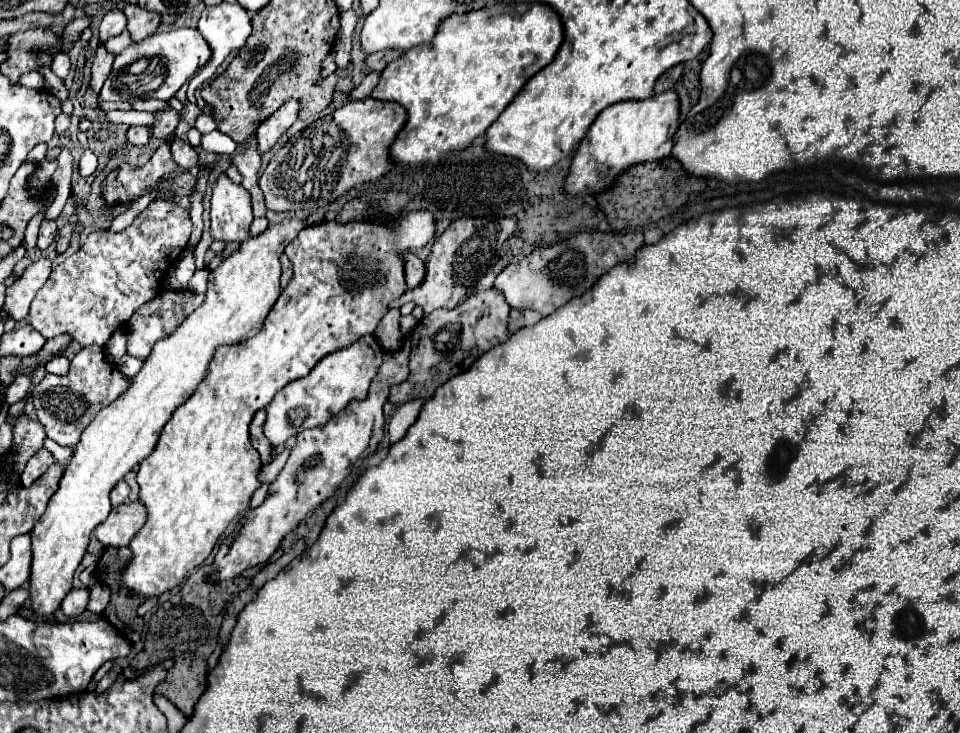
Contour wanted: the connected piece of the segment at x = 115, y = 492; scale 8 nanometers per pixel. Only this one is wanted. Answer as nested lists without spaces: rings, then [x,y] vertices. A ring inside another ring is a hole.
[[[118,481],[116,487],[112,489],[110,493],[110,499],[112,499],[112,505],[120,505],[120,503],[126,503],[128,501],[128,493],[130,493],[130,487],[126,481]]]

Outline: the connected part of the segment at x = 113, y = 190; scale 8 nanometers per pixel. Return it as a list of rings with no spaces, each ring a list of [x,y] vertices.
[[[162,143],[150,161],[142,167],[132,167],[130,163],[122,163],[118,169],[110,171],[102,183],[102,197],[108,207],[116,203],[128,203],[138,199],[146,189],[154,187],[166,175],[178,171],[180,167],[172,159],[170,143]]]

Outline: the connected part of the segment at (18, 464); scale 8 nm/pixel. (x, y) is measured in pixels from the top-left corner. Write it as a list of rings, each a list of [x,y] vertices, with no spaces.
[[[26,415],[14,419],[7,417],[6,422],[14,423],[14,439],[10,451],[15,451],[15,455],[4,459],[4,467],[8,469],[8,473],[18,473],[24,469],[26,461],[42,447],[46,433],[38,421],[30,421]]]

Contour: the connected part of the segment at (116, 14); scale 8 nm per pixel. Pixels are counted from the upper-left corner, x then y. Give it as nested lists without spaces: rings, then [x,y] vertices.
[[[114,9],[114,11],[108,11],[100,23],[100,41],[104,43],[106,39],[114,37],[114,35],[120,35],[122,31],[126,29],[126,15],[124,11],[120,9]]]

